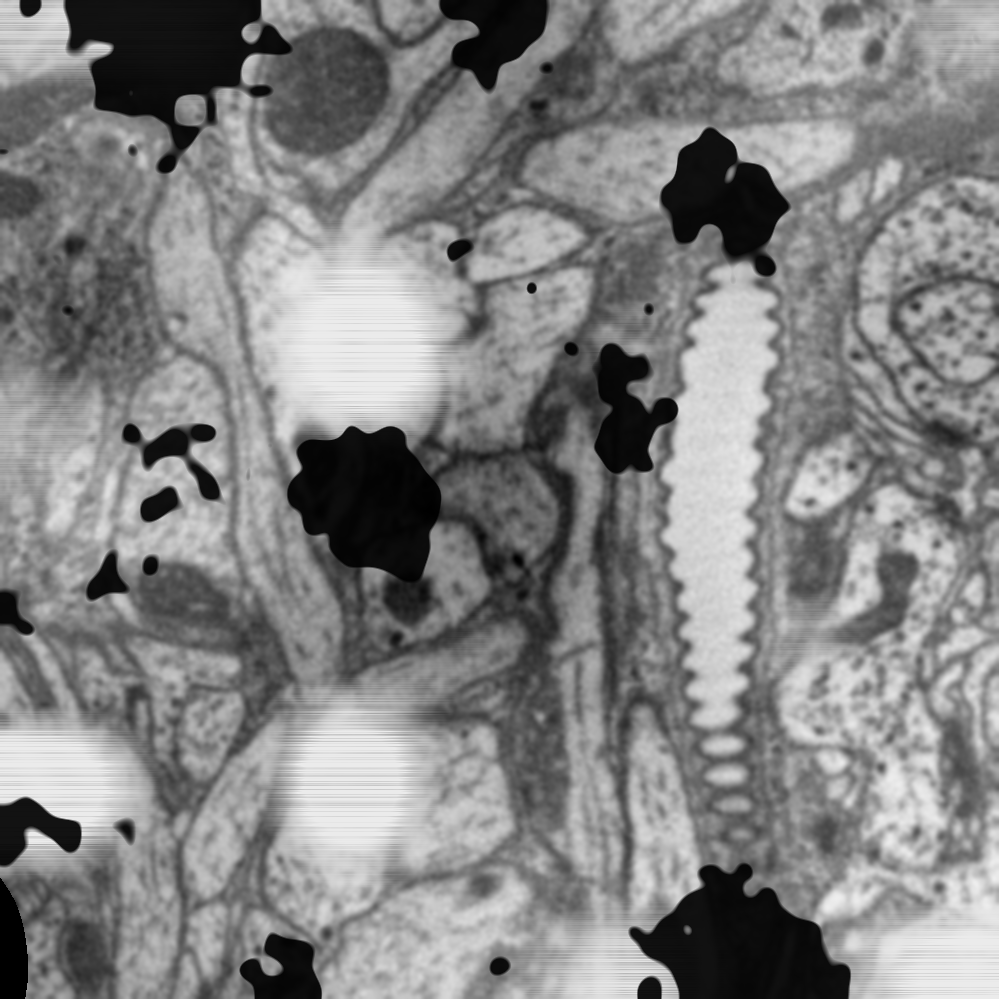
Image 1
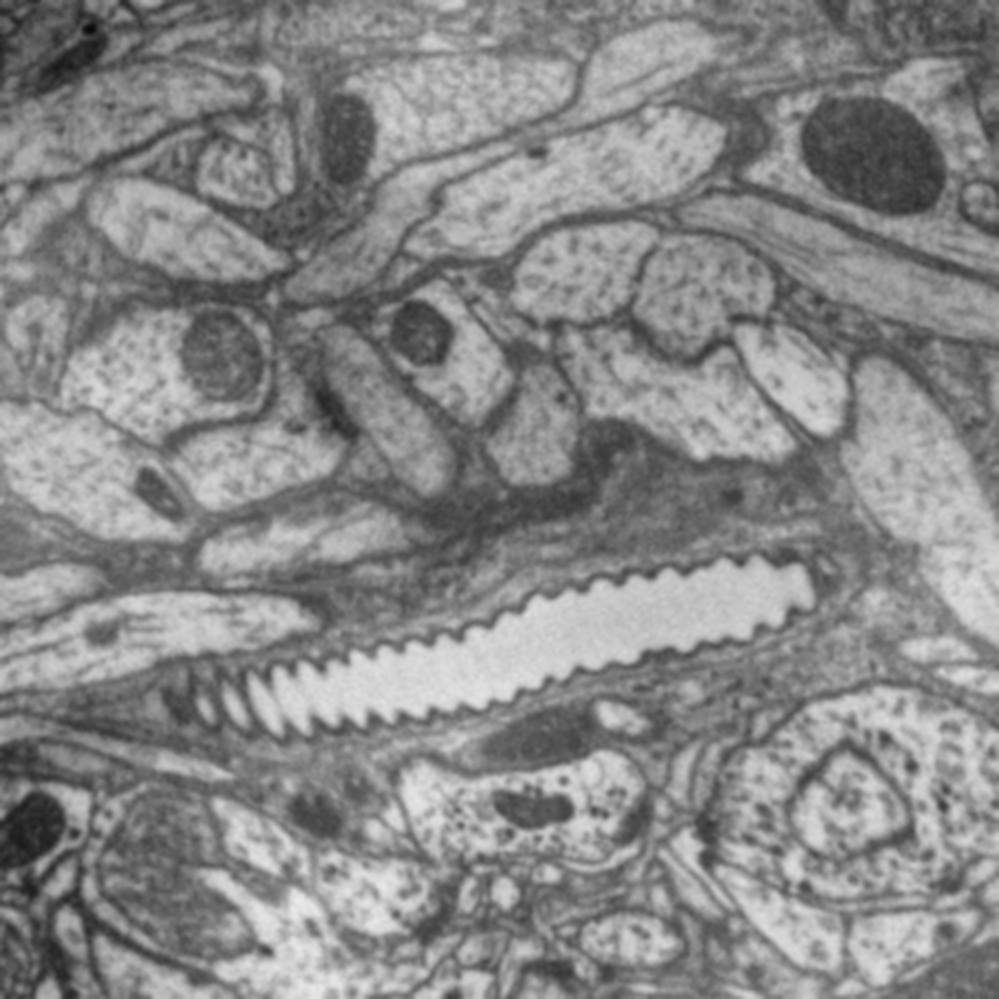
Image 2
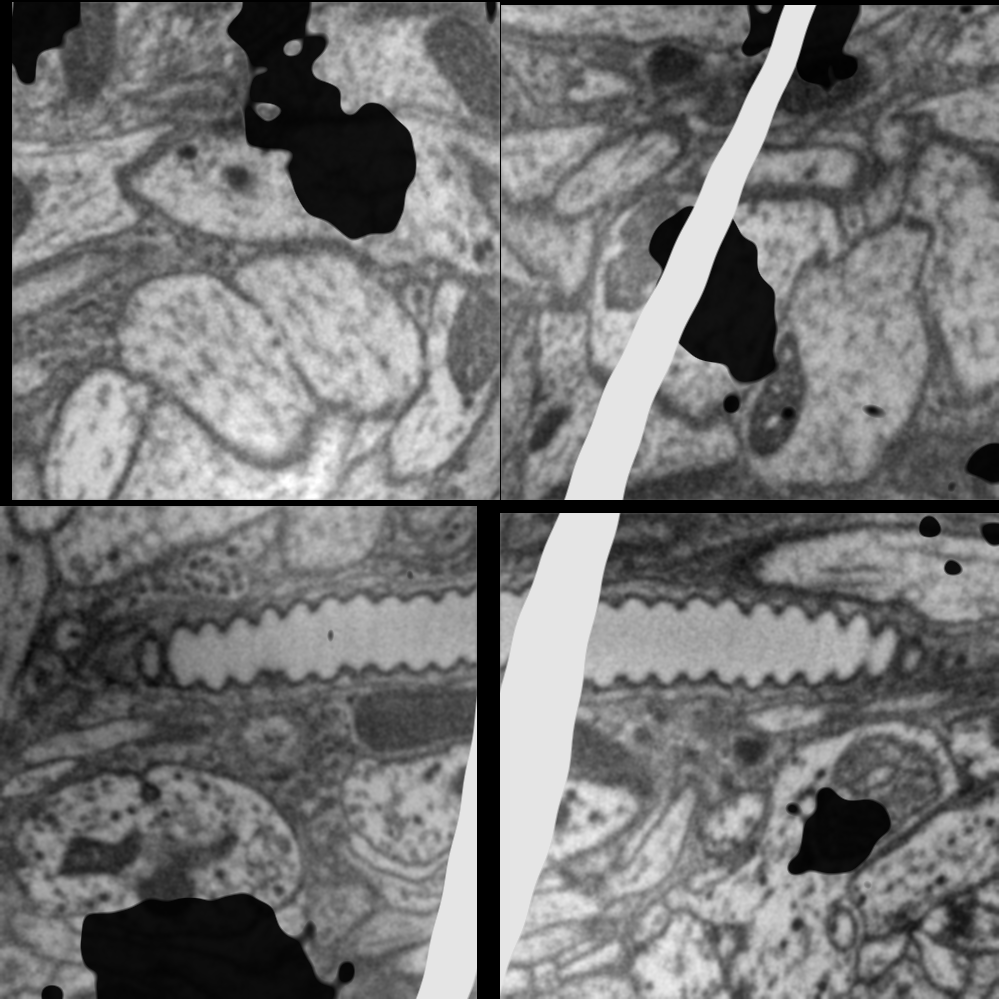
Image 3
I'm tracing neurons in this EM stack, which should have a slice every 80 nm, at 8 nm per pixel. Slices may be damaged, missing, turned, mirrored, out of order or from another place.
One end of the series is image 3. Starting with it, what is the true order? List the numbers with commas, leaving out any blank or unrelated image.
3, 2, 1

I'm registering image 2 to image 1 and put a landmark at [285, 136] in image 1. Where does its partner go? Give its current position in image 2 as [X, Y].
[816, 128]

